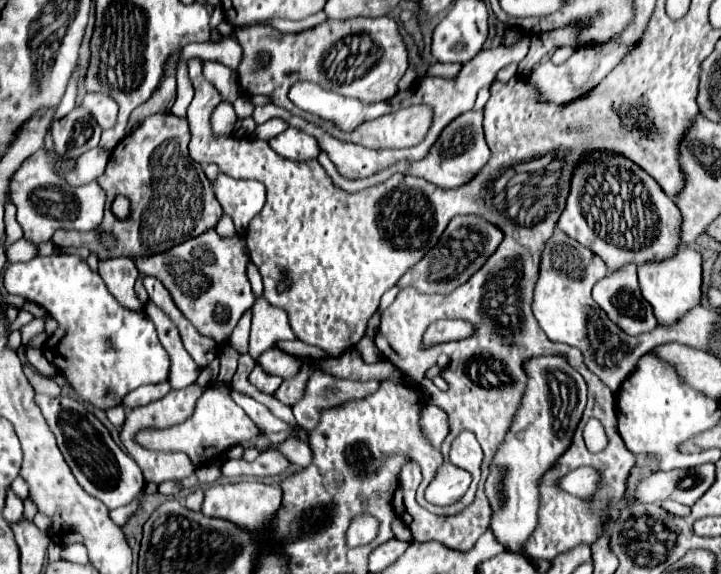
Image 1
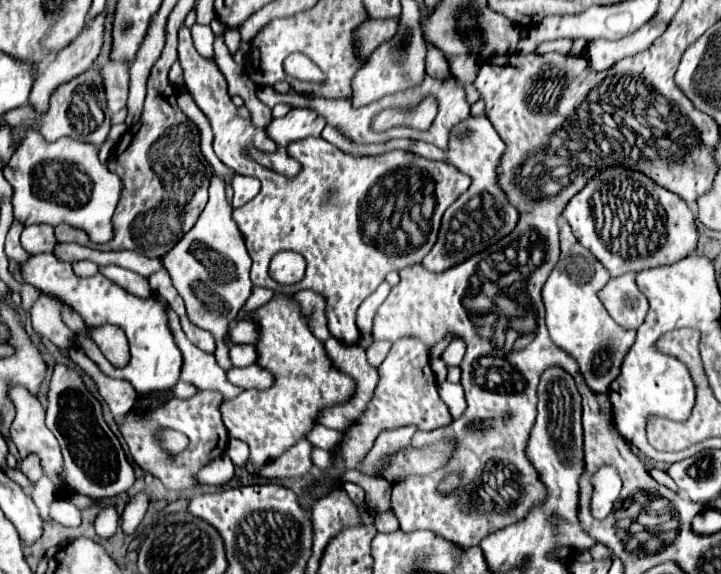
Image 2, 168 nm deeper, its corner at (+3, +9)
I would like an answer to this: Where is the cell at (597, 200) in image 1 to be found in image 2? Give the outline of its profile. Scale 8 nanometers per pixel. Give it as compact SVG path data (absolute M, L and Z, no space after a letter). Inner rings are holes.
M610 166L592 176L564 208L562 216L578 242L608 268L612 278L674 264L696 250L698 232L688 204L646 174L624 166Z

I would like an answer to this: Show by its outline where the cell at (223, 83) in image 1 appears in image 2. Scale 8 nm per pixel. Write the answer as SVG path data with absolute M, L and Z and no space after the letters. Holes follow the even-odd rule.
M194 24L194 26L192 26L192 38L194 38L194 46L196 46L198 54L200 54L202 58L214 60L214 48L212 48L214 34L212 34L210 26L200 26L200 24Z

